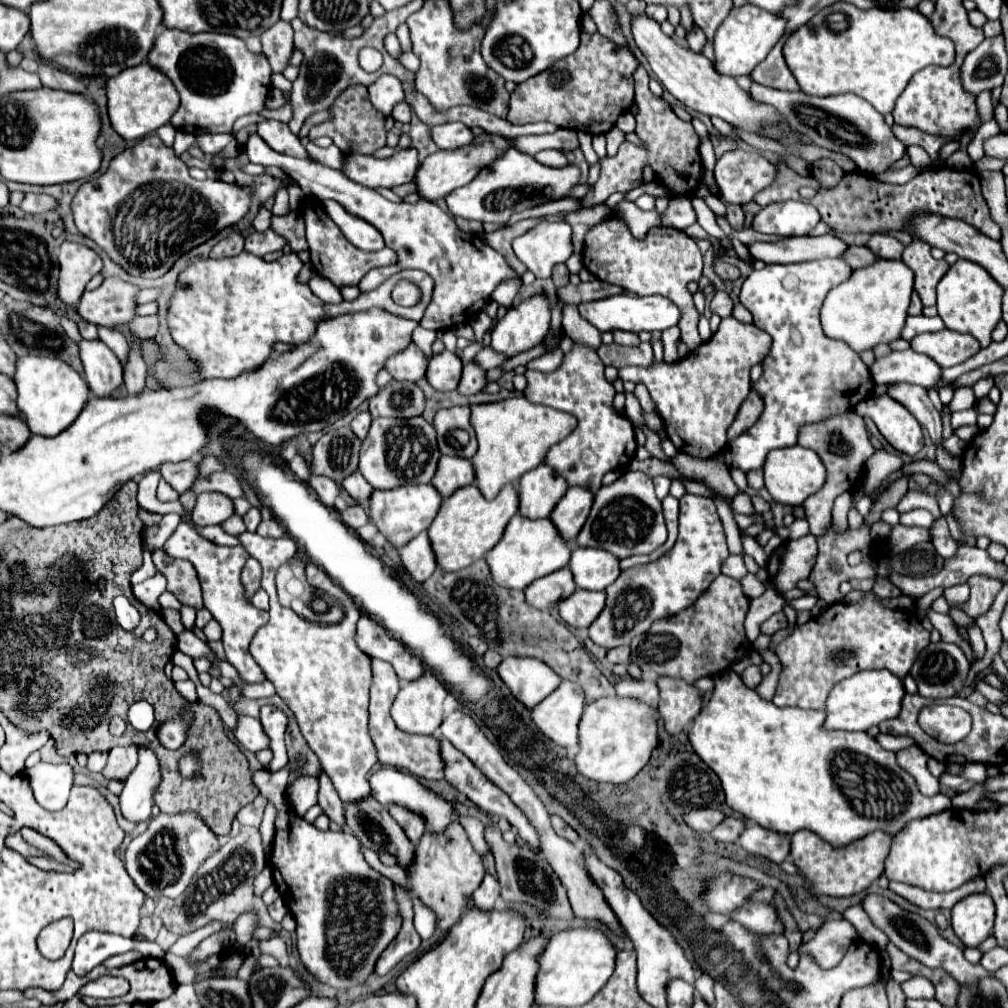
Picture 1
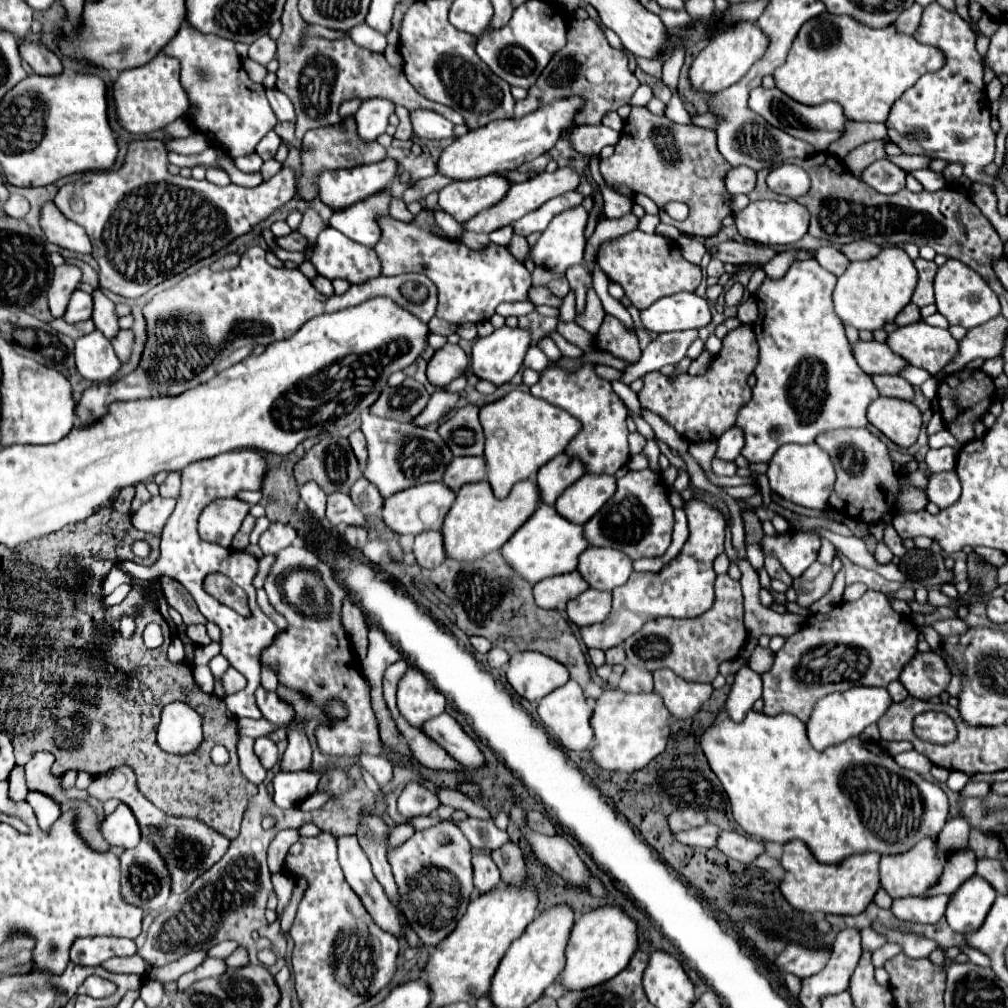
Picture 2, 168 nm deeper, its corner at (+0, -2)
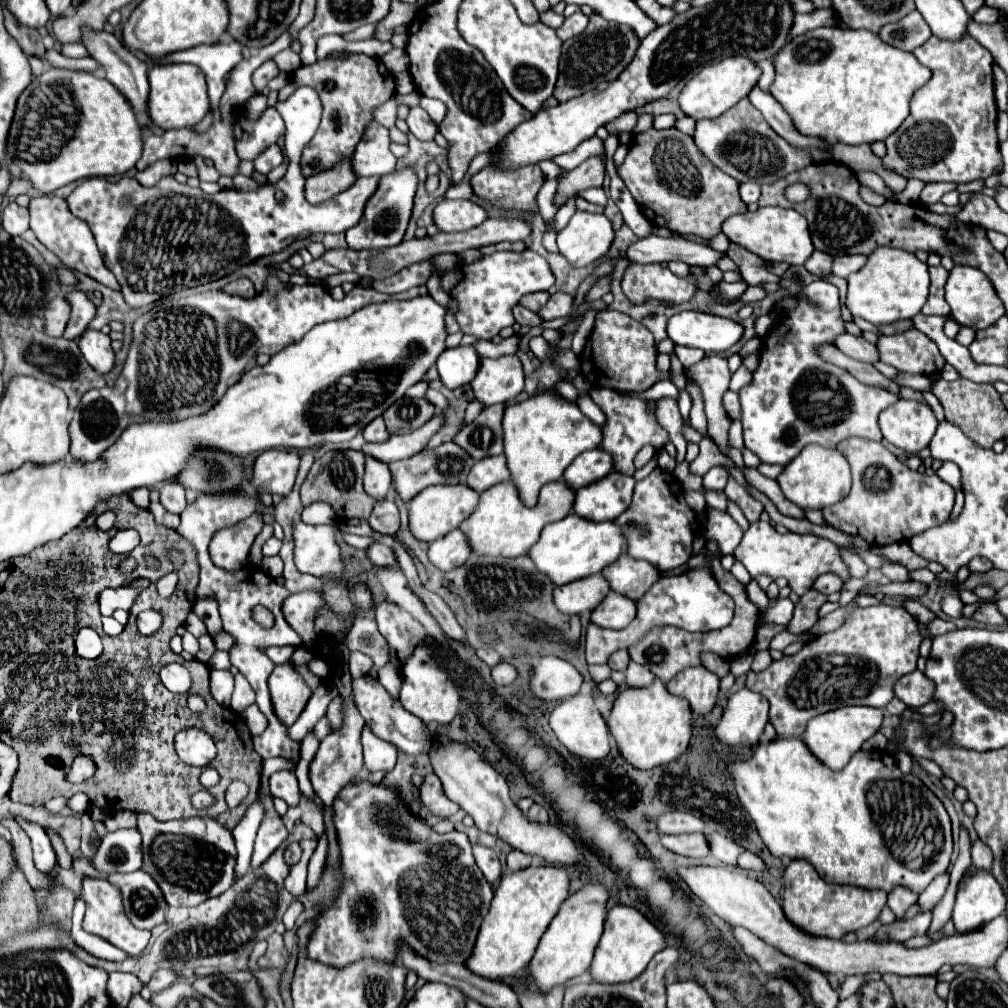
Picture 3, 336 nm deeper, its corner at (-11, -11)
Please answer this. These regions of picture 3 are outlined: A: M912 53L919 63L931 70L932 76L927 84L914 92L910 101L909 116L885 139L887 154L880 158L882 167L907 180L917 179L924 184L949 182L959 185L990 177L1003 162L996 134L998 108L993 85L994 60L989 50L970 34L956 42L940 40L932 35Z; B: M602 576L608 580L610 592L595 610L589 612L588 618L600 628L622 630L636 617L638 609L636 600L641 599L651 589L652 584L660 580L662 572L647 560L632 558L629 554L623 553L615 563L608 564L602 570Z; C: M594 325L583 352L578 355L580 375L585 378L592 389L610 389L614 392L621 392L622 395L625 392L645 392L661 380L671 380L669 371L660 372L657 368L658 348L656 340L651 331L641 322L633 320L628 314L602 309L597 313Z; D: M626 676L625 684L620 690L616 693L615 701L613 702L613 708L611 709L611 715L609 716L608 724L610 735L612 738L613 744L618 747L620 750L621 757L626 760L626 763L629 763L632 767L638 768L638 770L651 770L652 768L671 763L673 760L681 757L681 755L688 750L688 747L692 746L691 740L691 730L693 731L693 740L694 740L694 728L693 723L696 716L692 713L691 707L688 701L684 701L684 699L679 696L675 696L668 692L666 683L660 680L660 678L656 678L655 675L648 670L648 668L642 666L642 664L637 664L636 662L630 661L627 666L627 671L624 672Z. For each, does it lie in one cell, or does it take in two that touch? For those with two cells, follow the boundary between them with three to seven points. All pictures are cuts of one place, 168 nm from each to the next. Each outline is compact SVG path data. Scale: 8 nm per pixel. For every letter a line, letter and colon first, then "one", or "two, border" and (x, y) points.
A: one
B: two, border (610, 591), (617, 591), (635, 601)
C: one
D: two, border (656, 679), (646, 686), (624, 686)

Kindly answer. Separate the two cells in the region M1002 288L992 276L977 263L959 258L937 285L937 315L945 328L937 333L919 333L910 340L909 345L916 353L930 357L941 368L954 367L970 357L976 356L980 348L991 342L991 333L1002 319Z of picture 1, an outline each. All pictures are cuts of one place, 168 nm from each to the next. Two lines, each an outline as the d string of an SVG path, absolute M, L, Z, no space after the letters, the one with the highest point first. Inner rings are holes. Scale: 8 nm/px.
M959 258L937 285L937 315L941 317L945 328L972 335L979 341L981 348L986 348L990 345L992 330L1002 319L1004 293L1005 289L984 267Z
M944 328L937 333L919 333L909 342L916 353L930 357L941 368L954 367L980 351L979 341L967 335Z

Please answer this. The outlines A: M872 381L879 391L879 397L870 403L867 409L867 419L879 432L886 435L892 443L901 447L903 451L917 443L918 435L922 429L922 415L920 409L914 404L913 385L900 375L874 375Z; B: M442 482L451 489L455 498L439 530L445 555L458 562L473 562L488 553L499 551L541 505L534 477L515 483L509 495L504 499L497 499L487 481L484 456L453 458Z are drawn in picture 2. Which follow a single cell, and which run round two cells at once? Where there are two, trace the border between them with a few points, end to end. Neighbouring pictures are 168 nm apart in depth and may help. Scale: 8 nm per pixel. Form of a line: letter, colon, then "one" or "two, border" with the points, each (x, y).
A: two, border (879, 396), (892, 396), (910, 400), (913, 403)
B: two, border (486, 480), (467, 482), (454, 493)

